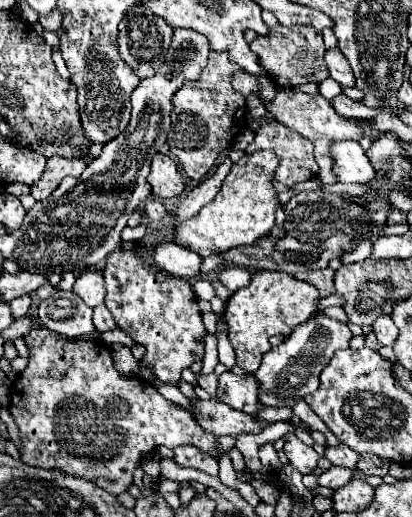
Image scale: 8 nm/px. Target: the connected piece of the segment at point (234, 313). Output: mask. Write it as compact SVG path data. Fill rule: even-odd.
M254 271L250 285L232 293L222 313L224 321L228 323L228 341L234 347L238 367L254 373L260 367L262 355L270 351L268 339L278 333L292 333L296 325L310 319L316 313L318 297L318 291L310 283L292 275L276 271Z

